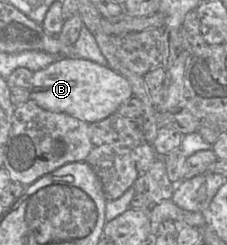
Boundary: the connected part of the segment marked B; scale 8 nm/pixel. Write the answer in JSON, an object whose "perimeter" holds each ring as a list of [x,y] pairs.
{"perimeter":[[[68,56],[61,57],[46,68],[34,72],[31,99],[41,108],[68,114],[88,124],[103,120],[133,96],[127,79],[111,69],[91,60]]]}

